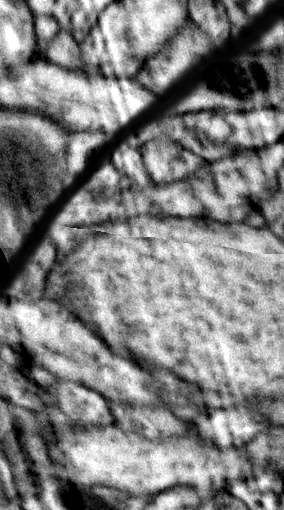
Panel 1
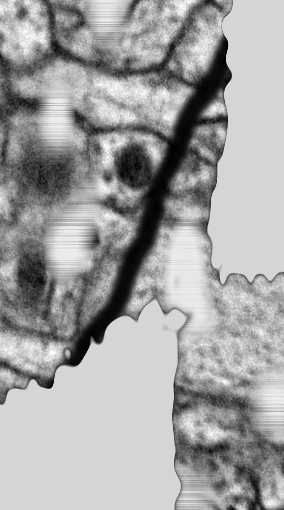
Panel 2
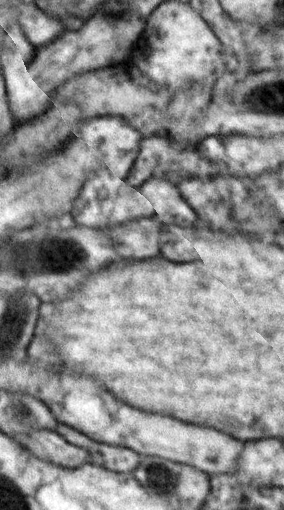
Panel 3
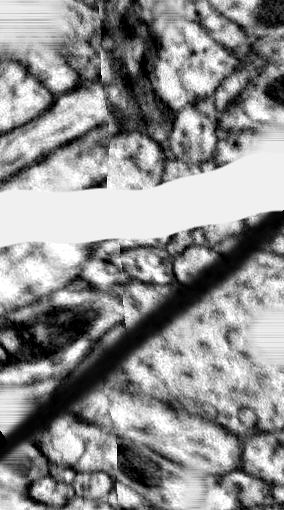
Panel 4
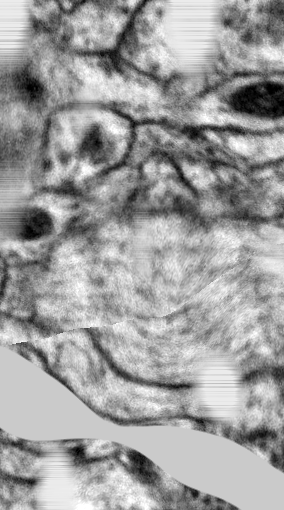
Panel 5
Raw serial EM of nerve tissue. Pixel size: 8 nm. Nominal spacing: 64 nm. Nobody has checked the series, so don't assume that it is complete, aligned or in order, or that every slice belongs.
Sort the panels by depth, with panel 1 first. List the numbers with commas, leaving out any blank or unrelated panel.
1, 2, 5, 3, 4

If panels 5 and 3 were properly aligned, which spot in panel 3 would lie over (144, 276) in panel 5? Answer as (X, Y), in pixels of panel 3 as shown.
(185, 309)

